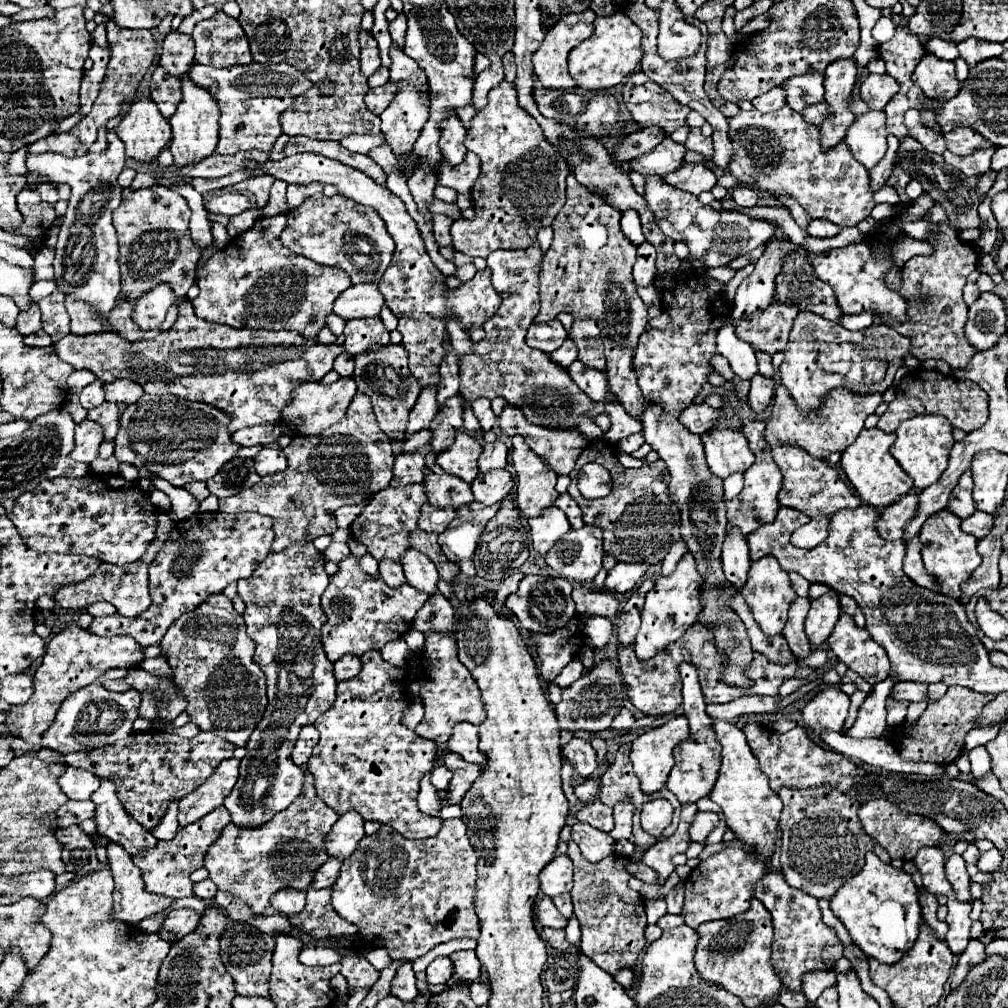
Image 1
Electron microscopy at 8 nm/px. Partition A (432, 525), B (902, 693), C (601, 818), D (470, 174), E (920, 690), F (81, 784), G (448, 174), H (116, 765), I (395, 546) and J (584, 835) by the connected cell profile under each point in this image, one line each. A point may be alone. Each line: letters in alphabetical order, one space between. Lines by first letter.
A
B E
C
D G
F
H
I
J

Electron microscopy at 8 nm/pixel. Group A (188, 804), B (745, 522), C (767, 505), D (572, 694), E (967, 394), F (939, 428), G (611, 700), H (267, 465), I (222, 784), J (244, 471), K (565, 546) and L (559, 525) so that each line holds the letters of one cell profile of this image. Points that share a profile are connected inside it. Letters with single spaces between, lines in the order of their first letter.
A I
B C
D G
E
F
H
J
K
L

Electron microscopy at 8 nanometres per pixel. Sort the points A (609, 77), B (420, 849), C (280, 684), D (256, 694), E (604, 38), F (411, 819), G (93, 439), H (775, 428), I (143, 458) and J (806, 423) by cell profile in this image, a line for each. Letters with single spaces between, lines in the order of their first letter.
A E
B
C
D
F
G
H J
I

